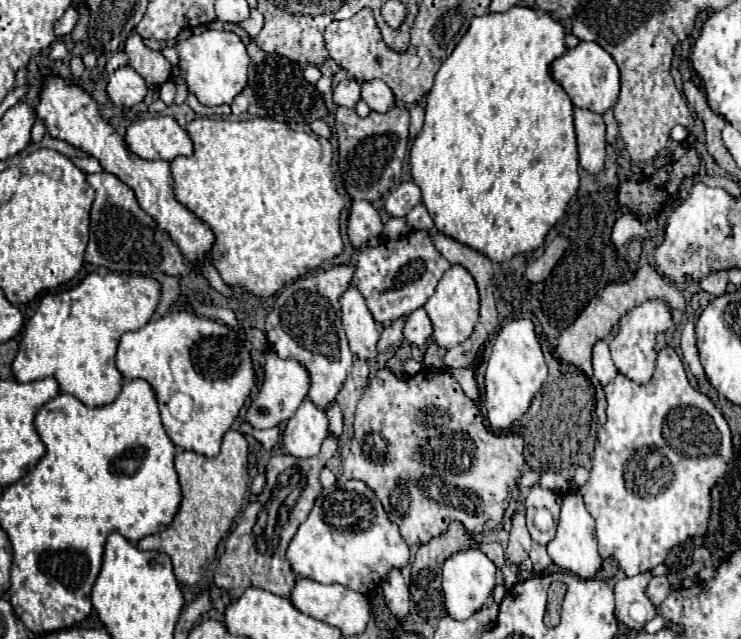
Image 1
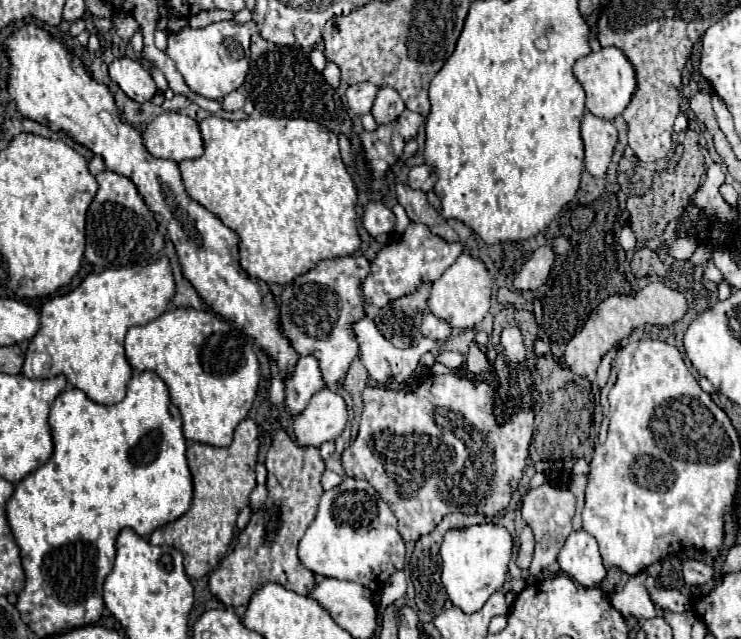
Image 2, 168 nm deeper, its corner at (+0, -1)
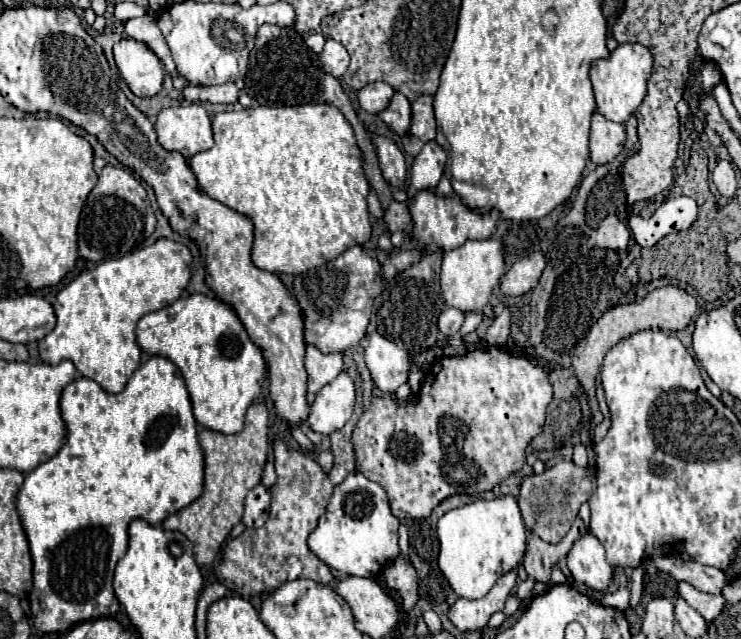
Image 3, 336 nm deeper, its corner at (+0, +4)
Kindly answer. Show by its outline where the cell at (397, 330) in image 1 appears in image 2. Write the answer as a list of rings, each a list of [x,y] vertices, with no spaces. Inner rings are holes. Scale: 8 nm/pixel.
[[[421,284],[413,294],[389,302],[385,308],[373,312],[373,320],[381,334],[397,348],[409,348],[415,344],[415,322],[417,342],[423,338],[419,332],[421,316],[427,312],[429,284]]]

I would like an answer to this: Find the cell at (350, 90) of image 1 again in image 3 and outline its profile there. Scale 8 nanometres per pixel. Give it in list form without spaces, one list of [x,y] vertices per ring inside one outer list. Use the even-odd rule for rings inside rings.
[[[377,81],[359,91],[359,103],[369,113],[381,113],[383,109],[389,107],[389,101],[393,95],[395,95],[395,91],[389,85]]]

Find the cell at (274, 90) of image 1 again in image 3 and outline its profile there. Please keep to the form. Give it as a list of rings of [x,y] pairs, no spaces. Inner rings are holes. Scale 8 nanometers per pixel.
[[[261,25],[259,27],[257,37],[255,37],[255,47],[249,55],[249,71],[245,75],[245,89],[243,91],[261,105],[301,105],[301,103],[333,103],[333,105],[337,105],[339,111],[345,115],[345,119],[351,123],[351,127],[355,131],[357,145],[363,151],[363,163],[365,163],[363,167],[365,167],[367,179],[369,179],[369,185],[379,195],[383,209],[387,209],[391,205],[391,201],[393,201],[391,187],[381,175],[375,147],[373,147],[365,127],[357,119],[357,113],[351,107],[349,97],[345,95],[339,79],[335,79],[333,75],[323,71],[319,55],[313,53],[305,45],[303,37],[295,29],[281,29],[277,25]]]

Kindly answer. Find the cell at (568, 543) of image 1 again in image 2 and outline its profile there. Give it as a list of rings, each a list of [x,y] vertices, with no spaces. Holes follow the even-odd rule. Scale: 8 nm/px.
[[[585,530],[569,534],[557,556],[557,562],[569,578],[587,588],[597,586],[607,574],[605,566],[601,564],[597,540]]]

